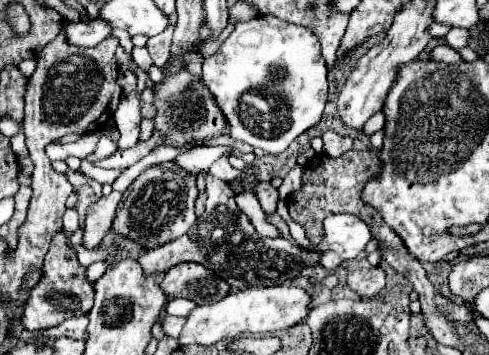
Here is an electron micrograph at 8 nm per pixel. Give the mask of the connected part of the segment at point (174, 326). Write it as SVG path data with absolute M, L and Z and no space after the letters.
M165 316L163 318L163 330L165 330L167 336L173 336L173 338L179 336L183 324L185 324L185 318L175 318L175 316Z

